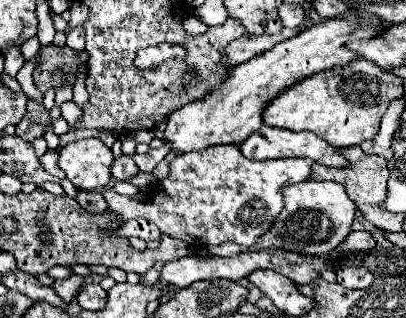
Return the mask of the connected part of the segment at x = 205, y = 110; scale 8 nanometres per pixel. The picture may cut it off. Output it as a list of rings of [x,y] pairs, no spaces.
[[[329,18],[325,22],[313,24],[311,28],[301,30],[297,36],[275,44],[265,54],[235,66],[221,86],[215,86],[211,94],[197,102],[185,104],[181,110],[175,110],[169,116],[169,124],[165,130],[165,140],[171,140],[171,150],[179,152],[193,152],[213,144],[235,144],[243,142],[249,134],[257,132],[263,122],[265,106],[279,94],[283,94],[293,84],[329,68],[347,66],[349,62],[357,60],[347,48],[351,40],[365,40],[373,38],[377,30],[385,30],[385,24],[379,22],[349,22],[345,18]]]

